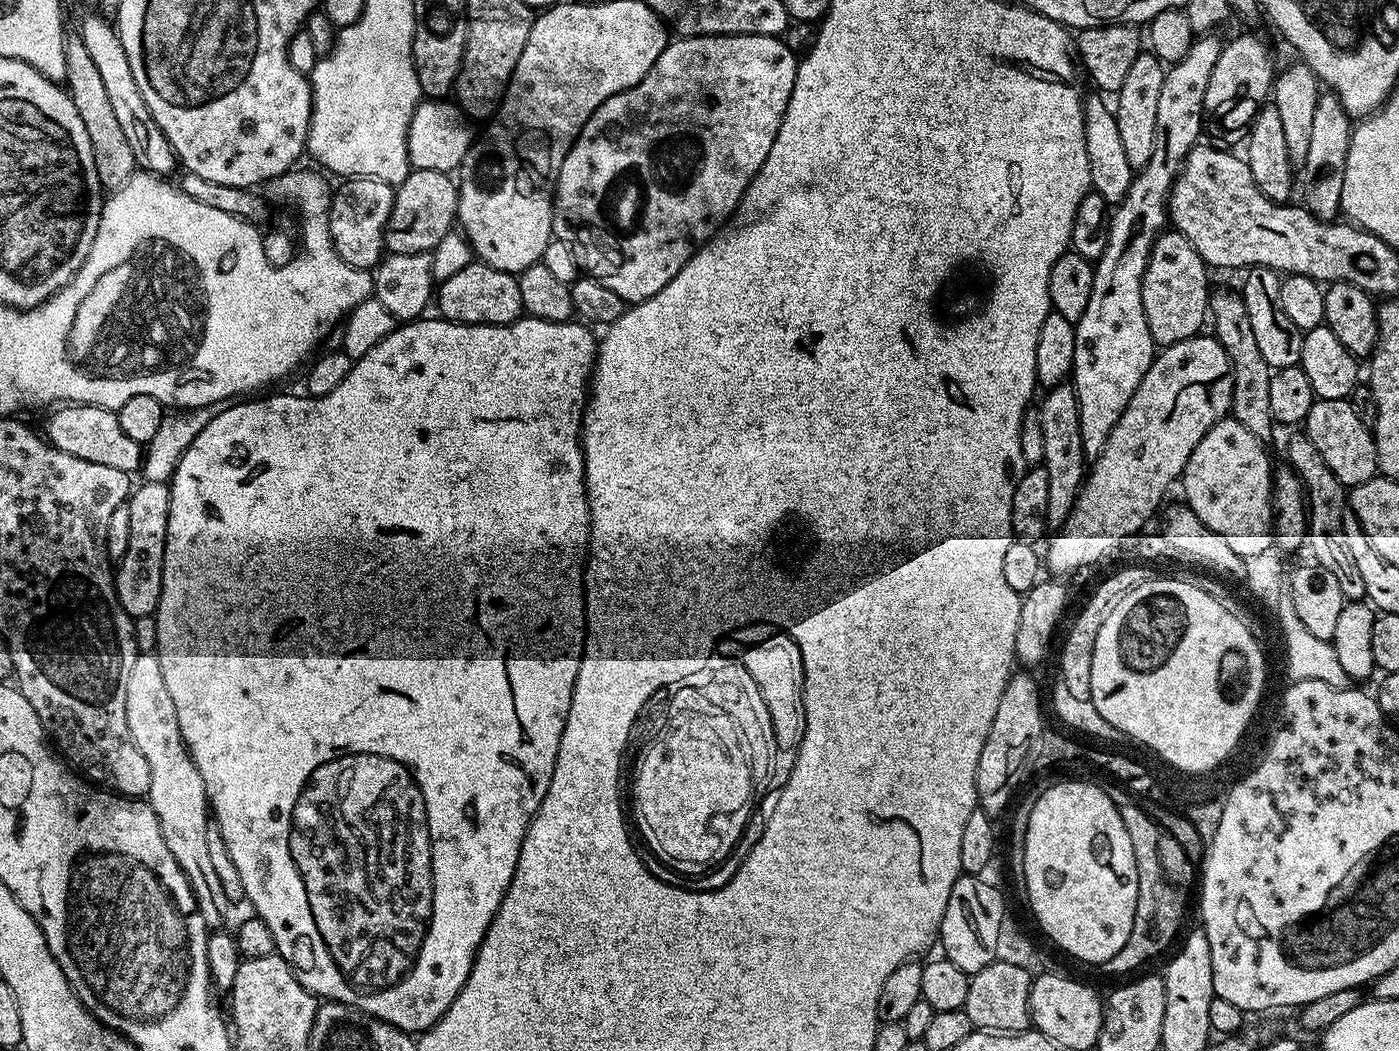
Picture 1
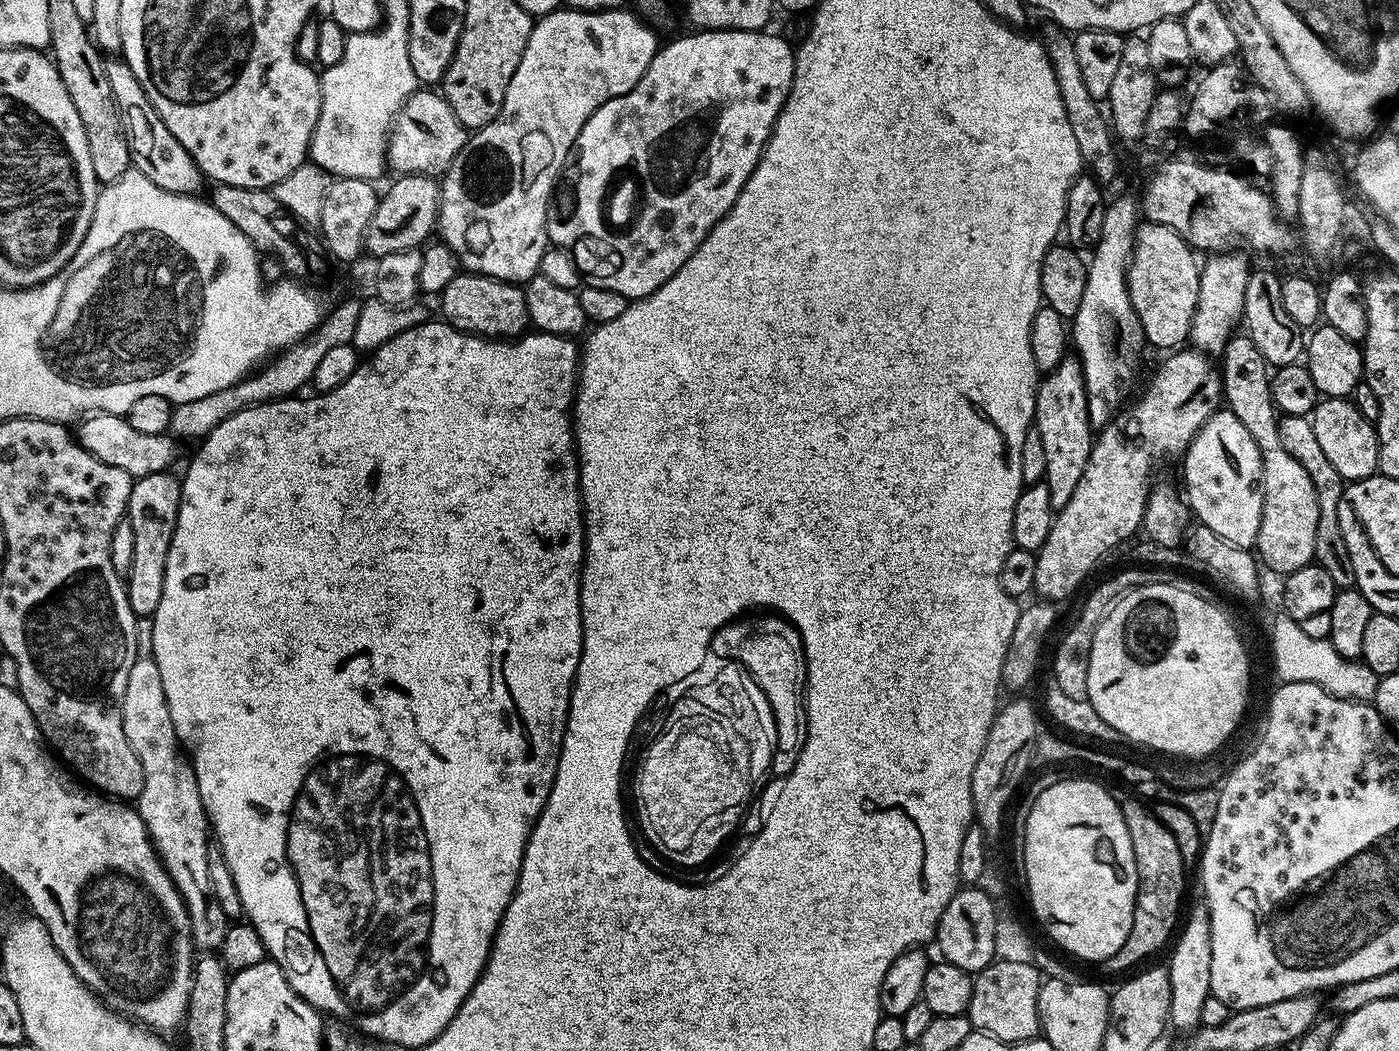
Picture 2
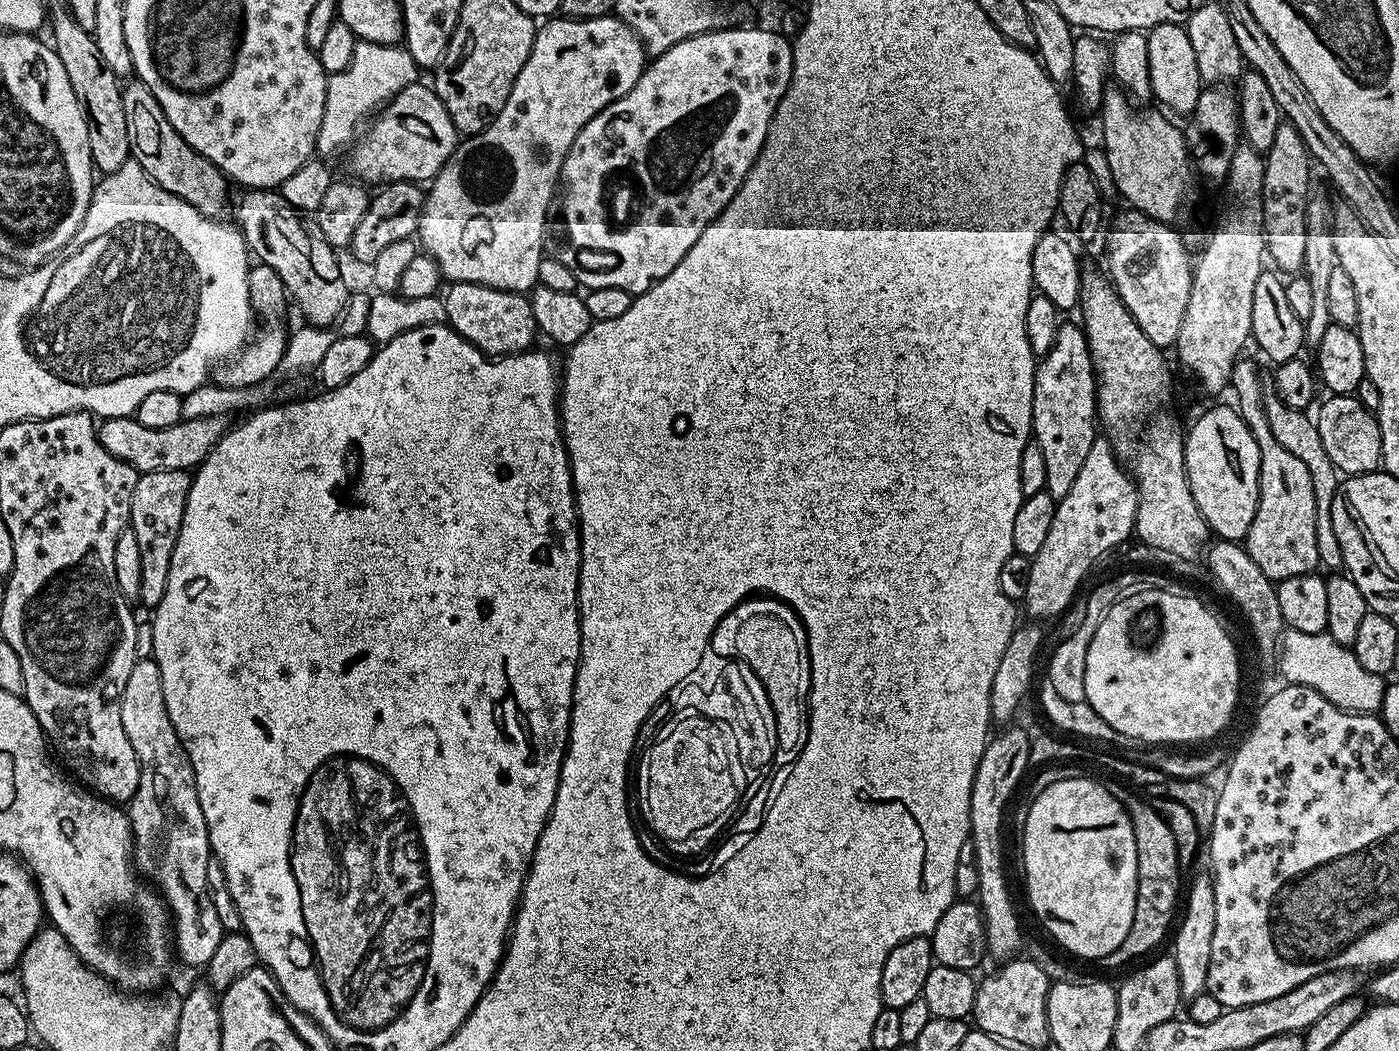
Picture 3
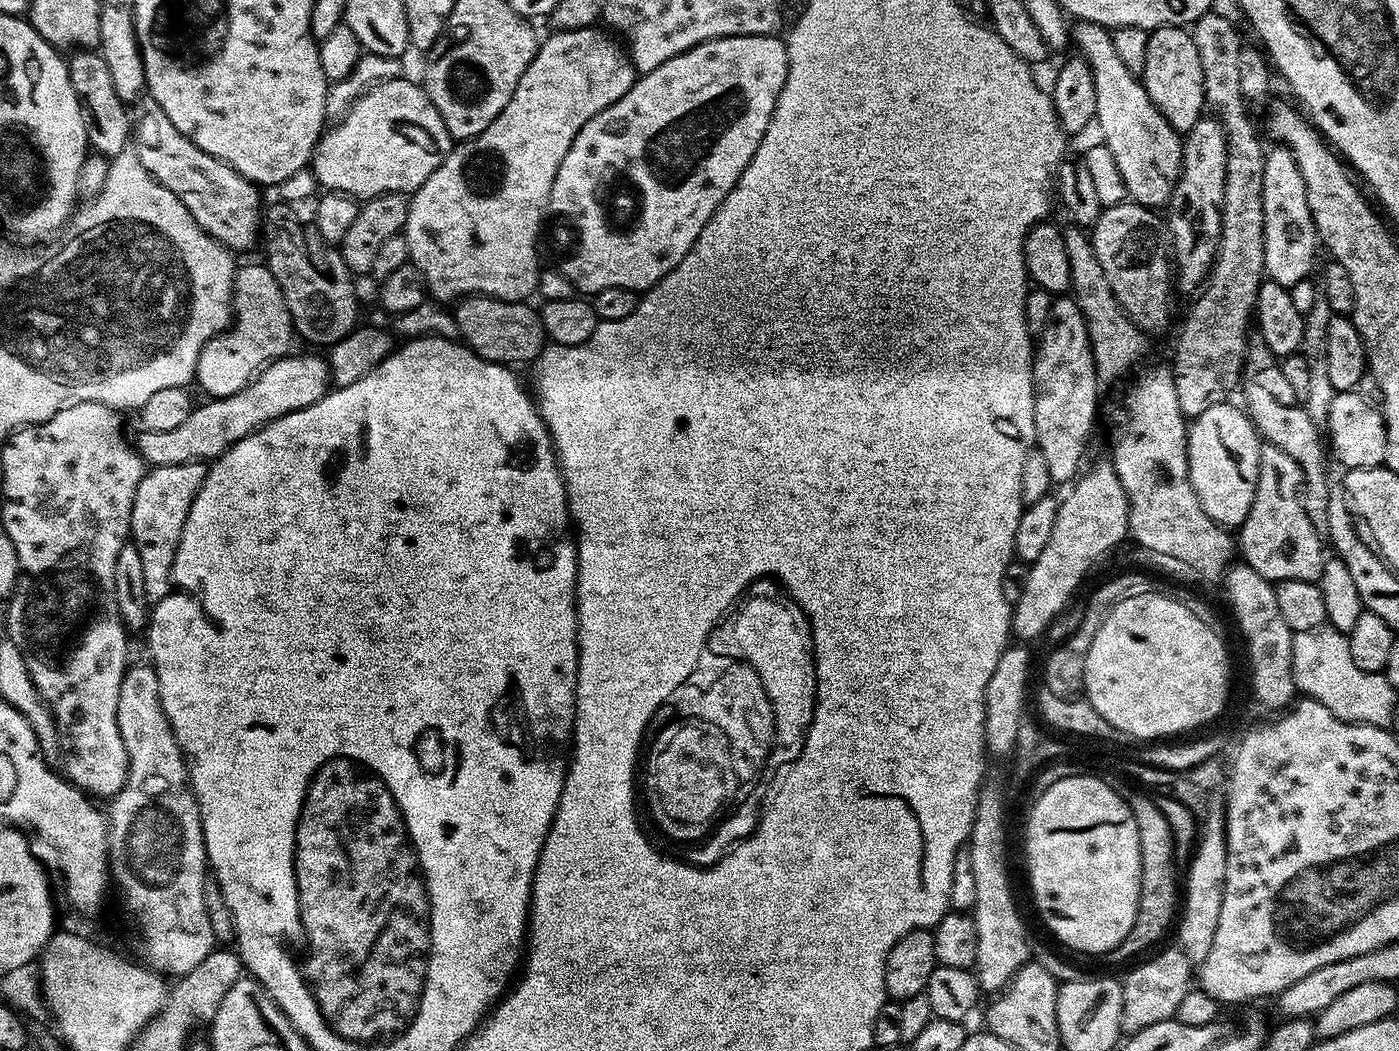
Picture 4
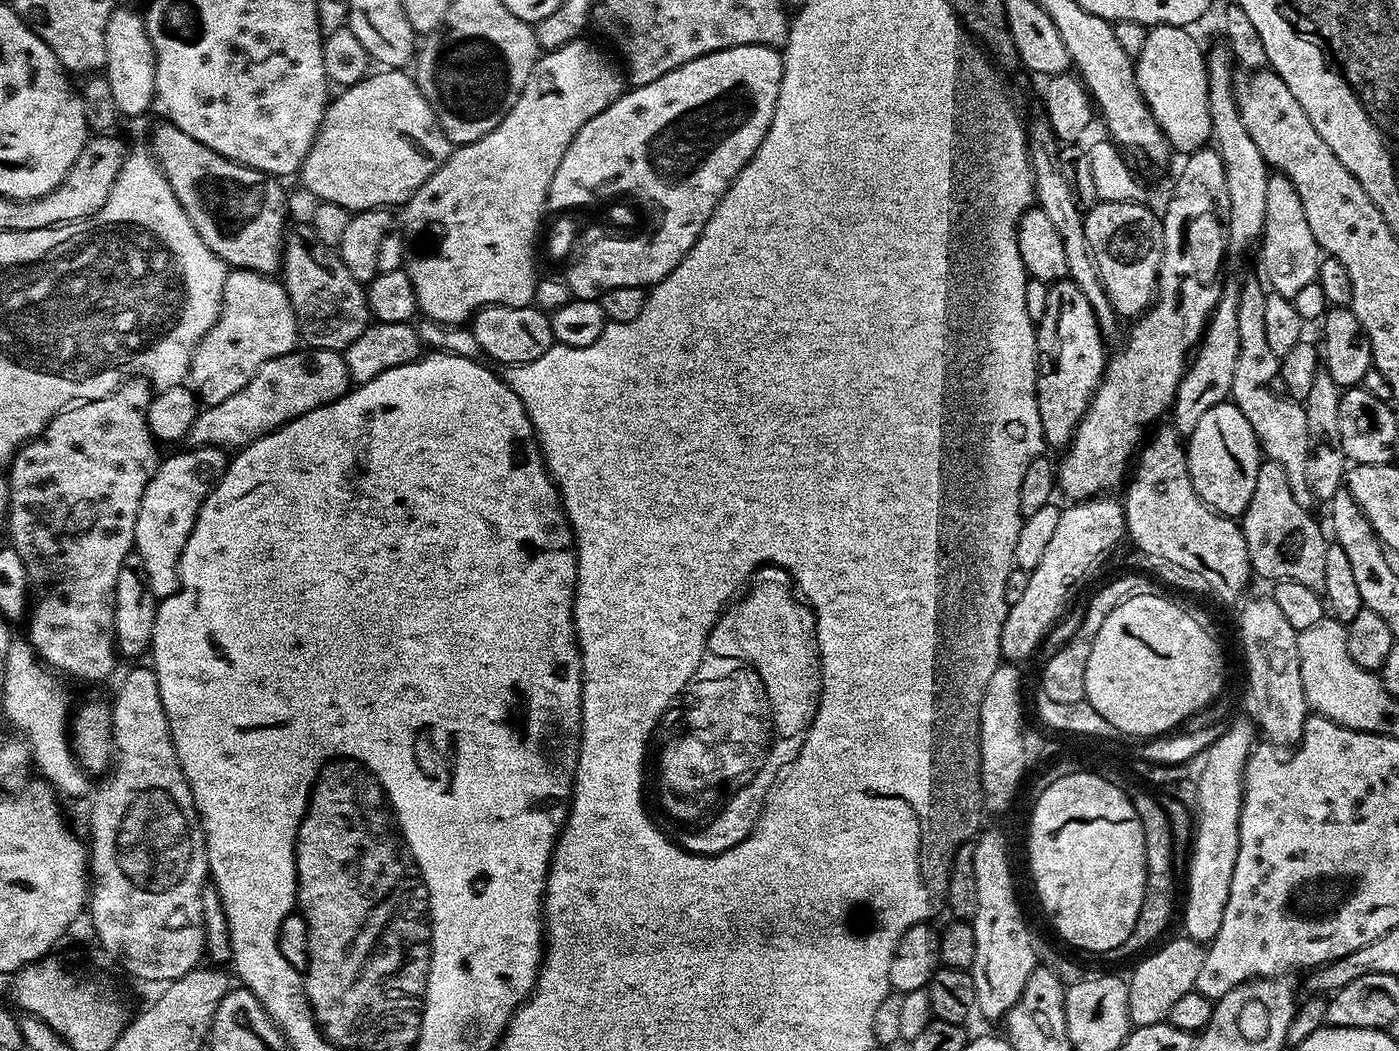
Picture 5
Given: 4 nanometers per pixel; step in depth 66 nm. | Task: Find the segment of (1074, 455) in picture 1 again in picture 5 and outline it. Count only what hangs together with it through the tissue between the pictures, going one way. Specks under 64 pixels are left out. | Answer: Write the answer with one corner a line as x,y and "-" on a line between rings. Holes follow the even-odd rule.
1070,279
1048,284
1046,310
1036,324
1036,405
1044,442
1049,449
1063,449
1071,440
1092,395
1104,376
1106,351
1090,302

